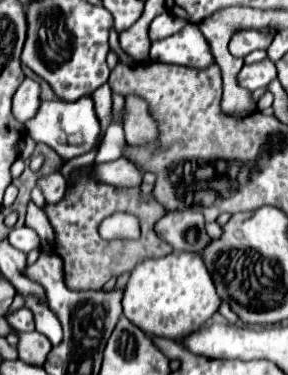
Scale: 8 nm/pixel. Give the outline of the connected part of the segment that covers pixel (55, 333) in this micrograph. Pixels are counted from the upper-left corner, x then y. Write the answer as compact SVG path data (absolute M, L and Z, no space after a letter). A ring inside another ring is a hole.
M37 296L25 298L25 306L27 306L27 308L33 312L33 316L35 316L35 330L41 332L43 336L47 336L53 346L55 346L57 342L61 342L63 332L61 332L61 324L57 322L55 314L53 314L45 304L41 304L41 300L39 300Z

